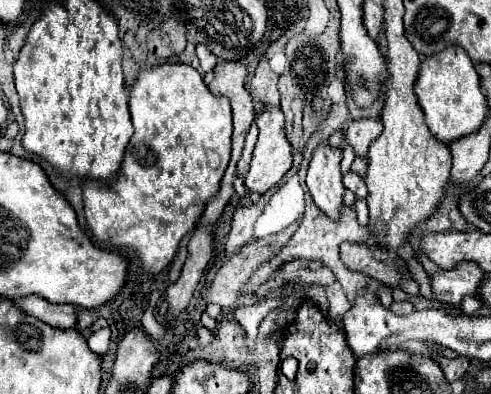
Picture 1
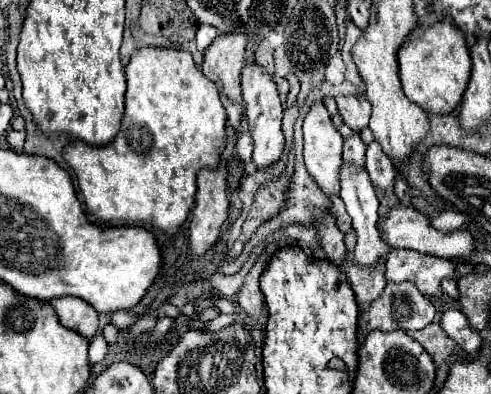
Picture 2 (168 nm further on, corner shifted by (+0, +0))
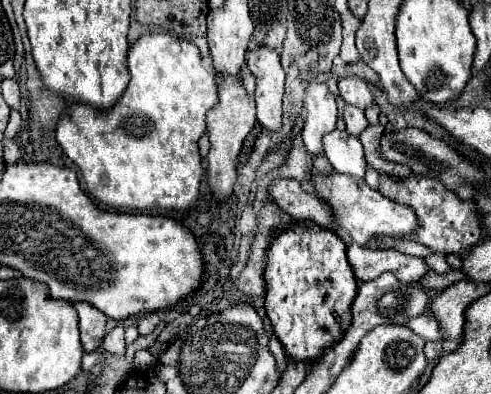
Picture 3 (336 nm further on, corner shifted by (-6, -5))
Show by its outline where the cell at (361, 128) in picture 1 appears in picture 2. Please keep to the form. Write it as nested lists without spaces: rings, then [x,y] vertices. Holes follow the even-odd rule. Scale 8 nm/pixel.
[[[364,94],[336,96],[336,104],[338,104],[340,116],[344,118],[344,124],[348,124],[354,130],[362,130],[364,126],[368,126],[372,106],[368,98],[364,98]]]

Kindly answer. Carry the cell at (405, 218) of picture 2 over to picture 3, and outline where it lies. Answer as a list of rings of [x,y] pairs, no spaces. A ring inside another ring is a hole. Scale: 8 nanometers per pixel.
[[[336,171],[330,179],[322,175],[314,177],[312,187],[326,203],[332,205],[334,217],[338,219],[338,223],[342,223],[342,231],[358,245],[364,245],[368,239],[376,235],[406,239],[408,235],[414,235],[418,229],[416,213],[410,207],[380,195],[378,191],[370,189],[366,183],[350,183],[350,179],[346,179],[344,175],[338,175]]]

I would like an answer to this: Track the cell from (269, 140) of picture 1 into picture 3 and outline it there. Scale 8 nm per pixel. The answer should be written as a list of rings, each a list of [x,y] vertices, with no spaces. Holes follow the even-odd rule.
[[[258,47],[246,55],[246,65],[256,77],[256,119],[268,131],[280,131],[282,127],[282,95],[284,95],[284,71],[280,57],[266,49]]]

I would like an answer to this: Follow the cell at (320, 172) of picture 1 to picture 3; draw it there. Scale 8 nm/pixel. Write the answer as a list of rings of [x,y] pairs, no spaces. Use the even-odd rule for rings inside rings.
[[[324,77],[314,79],[306,89],[304,109],[306,109],[306,121],[302,129],[302,139],[312,155],[324,155],[324,135],[332,133],[336,129],[336,99],[328,91]]]

